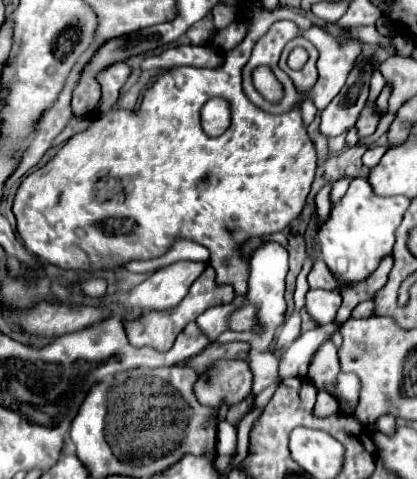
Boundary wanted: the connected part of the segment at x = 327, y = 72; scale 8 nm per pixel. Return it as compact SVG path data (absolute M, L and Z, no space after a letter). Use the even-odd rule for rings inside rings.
M311 27L311 29L307 29L307 31L301 31L301 35L305 35L305 39L309 39L319 52L319 57L316 63L318 70L318 79L317 83L311 87L311 91L307 93L307 97L311 97L313 101L315 101L315 107L319 109L319 111L323 111L327 105L329 105L329 101L339 93L339 89L345 85L345 81L347 81L347 75L351 73L351 69L355 67L355 63L357 63L357 59L359 59L359 55L361 55L361 41L357 39L357 37L353 37L351 35L351 31L349 29L343 29L341 31L341 35L331 35L331 33L327 33L325 29L321 29L321 27Z

